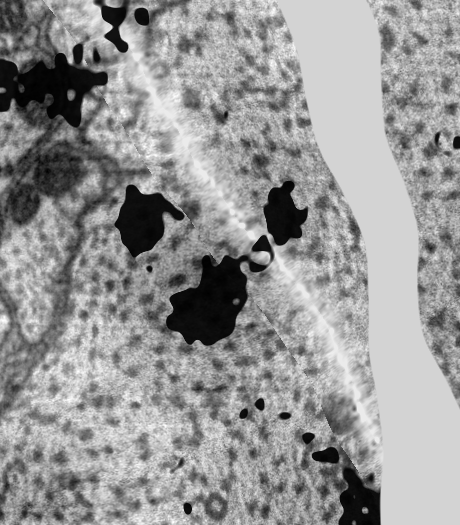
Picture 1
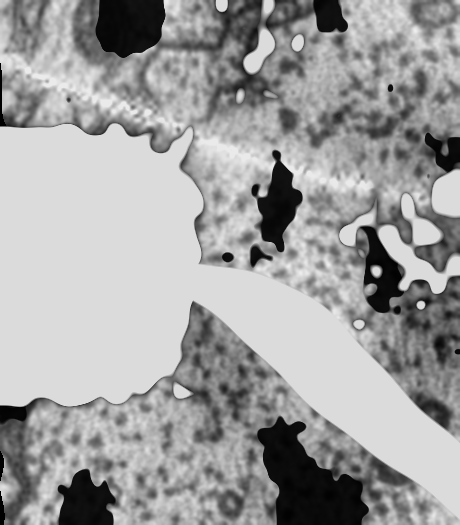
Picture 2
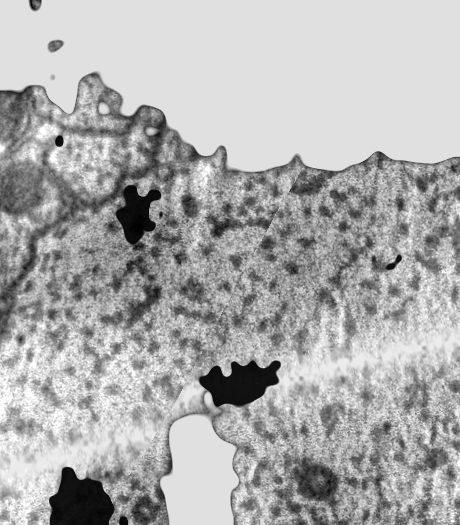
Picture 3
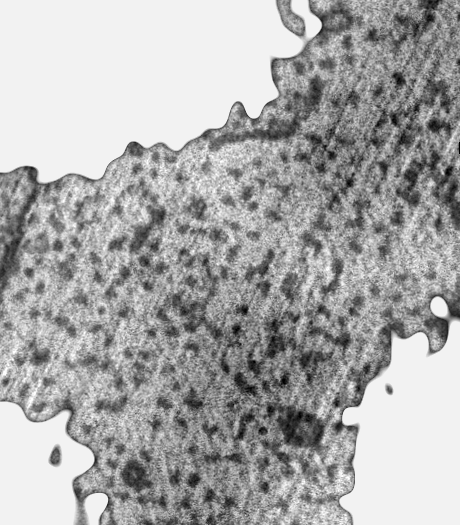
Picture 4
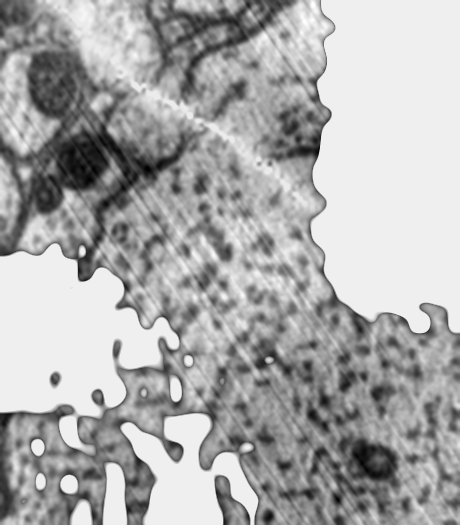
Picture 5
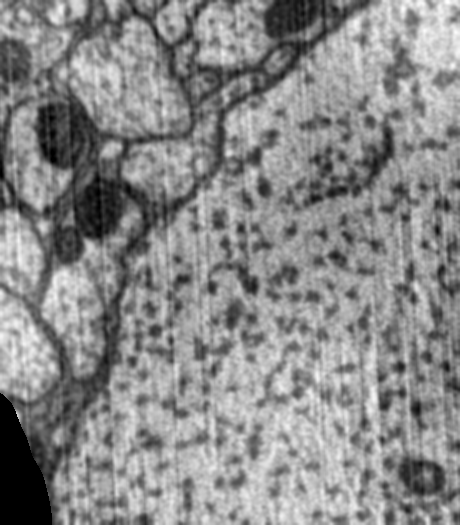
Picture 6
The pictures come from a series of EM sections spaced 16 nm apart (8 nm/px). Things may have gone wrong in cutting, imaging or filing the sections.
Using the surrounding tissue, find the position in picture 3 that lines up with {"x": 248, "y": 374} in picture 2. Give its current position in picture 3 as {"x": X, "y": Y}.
{"x": 142, "y": 417}

